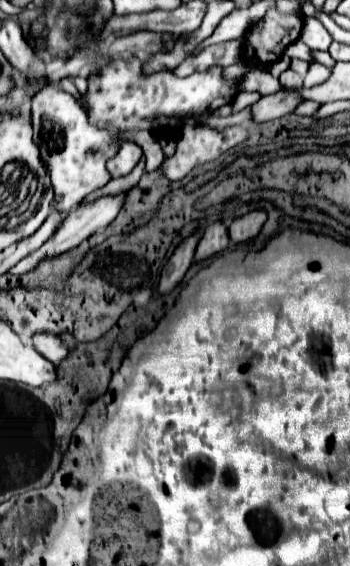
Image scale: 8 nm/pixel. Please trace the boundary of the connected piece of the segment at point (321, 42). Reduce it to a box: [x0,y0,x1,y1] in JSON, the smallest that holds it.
[300,17,332,51]

